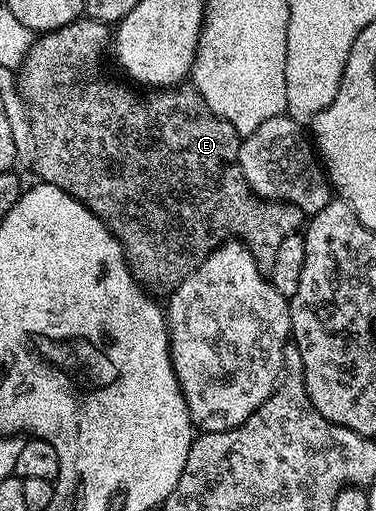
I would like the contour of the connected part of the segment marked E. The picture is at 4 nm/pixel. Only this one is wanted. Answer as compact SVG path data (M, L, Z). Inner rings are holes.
M79 17L60 29L39 34L34 40L32 49L28 49L21 67L17 68L18 91L26 102L26 115L30 118L30 139L34 142L34 171L38 174L37 178L48 185L56 185L56 189L64 189L64 193L83 203L96 217L100 217L100 221L104 221L107 229L120 241L126 263L130 267L130 272L134 274L134 280L151 293L175 291L184 281L184 277L192 274L221 243L230 240L245 243L253 253L254 260L257 261L261 271L268 273L272 269L272 261L276 261L276 249L280 249L280 241L284 241L288 233L298 233L303 230L308 219L307 212L301 211L291 203L276 203L269 199L260 199L254 194L238 160L240 136L237 129L228 125L224 117L212 113L204 97L200 97L200 93L192 85L154 89L147 94L150 96L146 100L142 100L136 92L129 91L118 83L93 83L86 71L97 69L102 54L105 51L107 54L111 43L112 31L107 24L95 19Z

